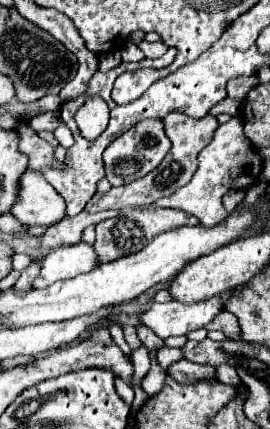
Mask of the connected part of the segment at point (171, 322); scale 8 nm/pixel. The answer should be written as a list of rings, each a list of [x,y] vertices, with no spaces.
[[[242,286],[230,288],[222,294],[216,294],[212,298],[200,300],[200,302],[166,302],[166,304],[152,304],[142,314],[142,324],[152,328],[162,340],[168,336],[180,336],[188,334],[192,330],[204,328],[206,324],[214,322],[214,318],[224,310],[224,302],[232,296],[238,296],[242,292]]]

